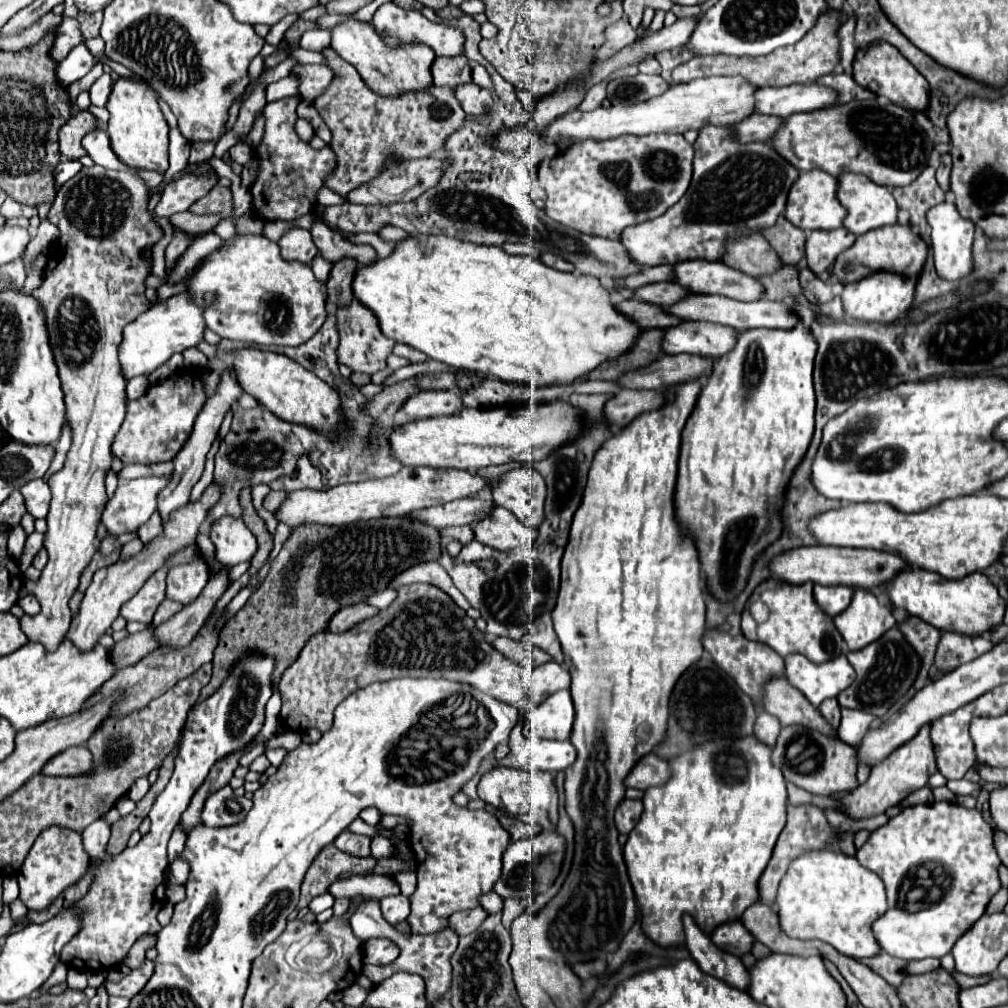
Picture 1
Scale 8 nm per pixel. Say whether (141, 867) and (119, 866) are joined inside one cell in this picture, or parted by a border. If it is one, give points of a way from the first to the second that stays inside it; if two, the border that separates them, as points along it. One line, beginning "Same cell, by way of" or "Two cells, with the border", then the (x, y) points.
Same cell, by way of (130, 871)

